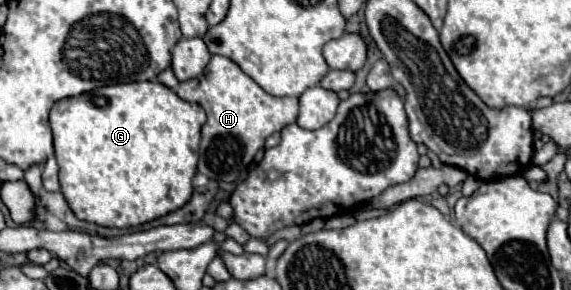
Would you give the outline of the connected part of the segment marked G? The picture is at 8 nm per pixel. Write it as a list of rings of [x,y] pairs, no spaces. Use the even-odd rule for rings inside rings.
[[[158,81],[106,85],[90,93],[56,101],[50,109],[50,127],[60,167],[62,195],[72,207],[72,213],[82,221],[102,227],[128,229],[184,207],[194,191],[192,179],[196,175],[200,131],[204,123],[206,113],[200,105],[180,99]]]

